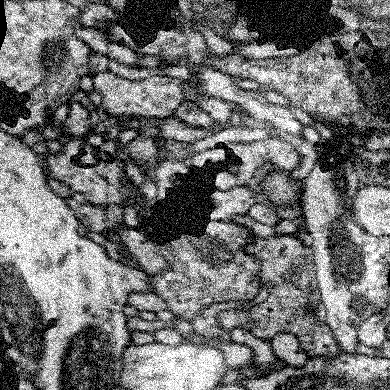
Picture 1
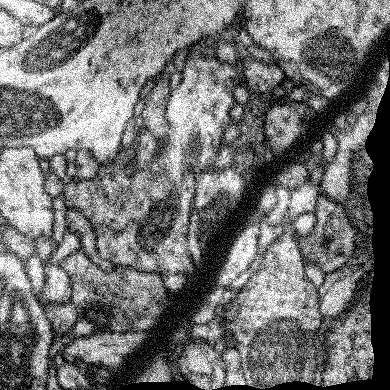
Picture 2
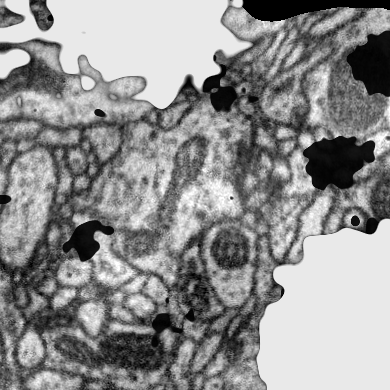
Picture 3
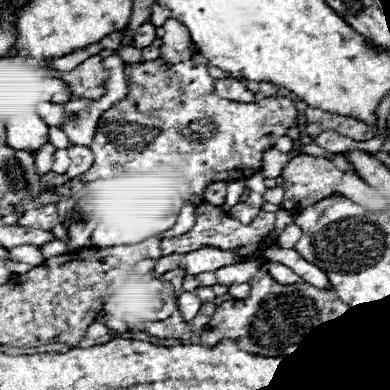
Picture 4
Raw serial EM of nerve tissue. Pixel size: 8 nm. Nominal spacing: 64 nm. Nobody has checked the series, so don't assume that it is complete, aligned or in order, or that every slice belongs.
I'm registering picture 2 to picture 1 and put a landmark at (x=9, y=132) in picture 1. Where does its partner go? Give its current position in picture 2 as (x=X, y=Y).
(x=249, y=2)

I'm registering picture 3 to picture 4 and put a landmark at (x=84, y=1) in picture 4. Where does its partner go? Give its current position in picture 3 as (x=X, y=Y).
(x=16, y=204)

